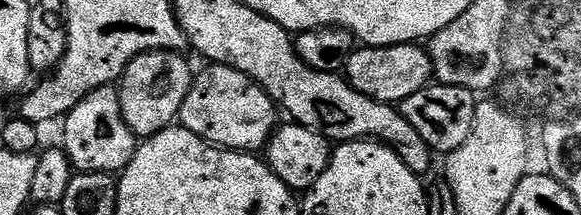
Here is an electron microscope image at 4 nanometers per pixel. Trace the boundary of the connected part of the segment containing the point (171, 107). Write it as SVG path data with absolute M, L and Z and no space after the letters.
M159 49L149 53L140 53L126 67L118 82L122 119L137 138L147 139L169 128L179 118L180 108L192 86L194 69L179 52L171 49Z

